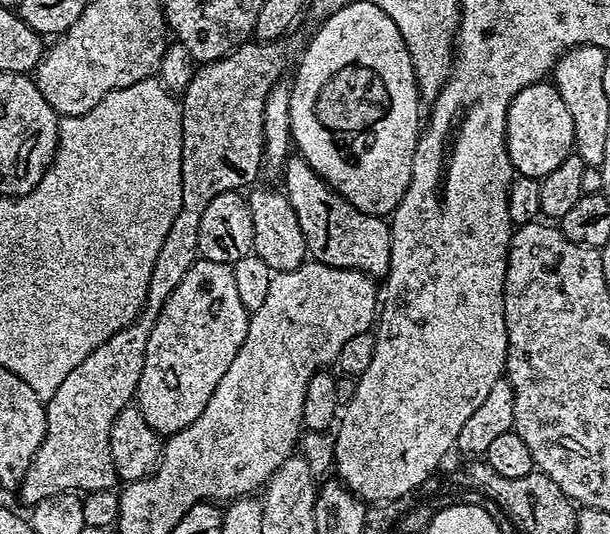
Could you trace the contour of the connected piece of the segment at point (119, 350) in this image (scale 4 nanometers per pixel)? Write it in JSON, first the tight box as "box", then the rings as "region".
{"box":[19,41,289,507],"region":[[[281,41],[246,43],[218,61],[207,61],[194,68],[191,83],[179,97],[183,119],[183,203],[175,223],[171,223],[171,231],[167,231],[159,259],[155,259],[145,308],[126,329],[120,329],[107,343],[95,347],[59,383],[59,391],[47,398],[45,438],[19,486],[26,507],[38,505],[47,495],[118,488],[115,459],[111,459],[111,427],[119,411],[130,408],[136,398],[143,359],[147,359],[147,339],[151,339],[163,303],[167,303],[171,291],[179,287],[183,275],[199,260],[199,222],[203,220],[203,211],[207,211],[207,203],[215,195],[236,193],[252,186],[256,182],[253,180],[263,173],[263,107],[271,87],[286,76],[289,57],[283,46]]]}

